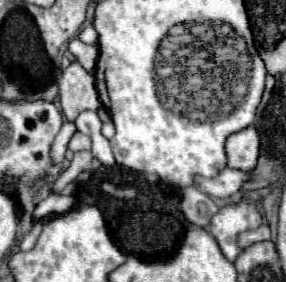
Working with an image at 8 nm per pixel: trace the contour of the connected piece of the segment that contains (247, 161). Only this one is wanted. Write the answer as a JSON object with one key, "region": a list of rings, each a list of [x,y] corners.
{"region":[[[246,127],[226,139],[226,157],[230,169],[252,171],[254,163],[258,161],[258,147],[260,139],[254,127]]]}

